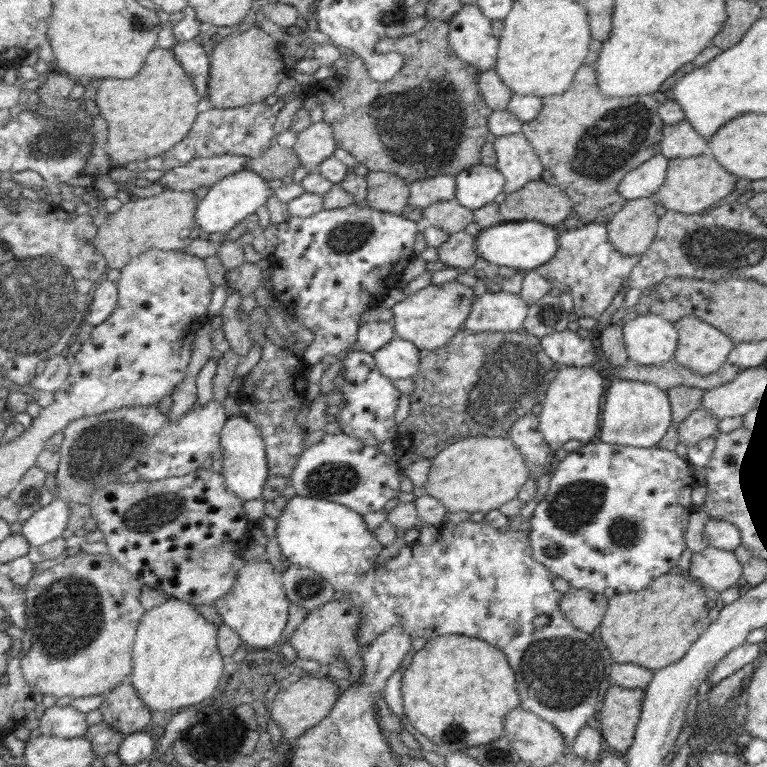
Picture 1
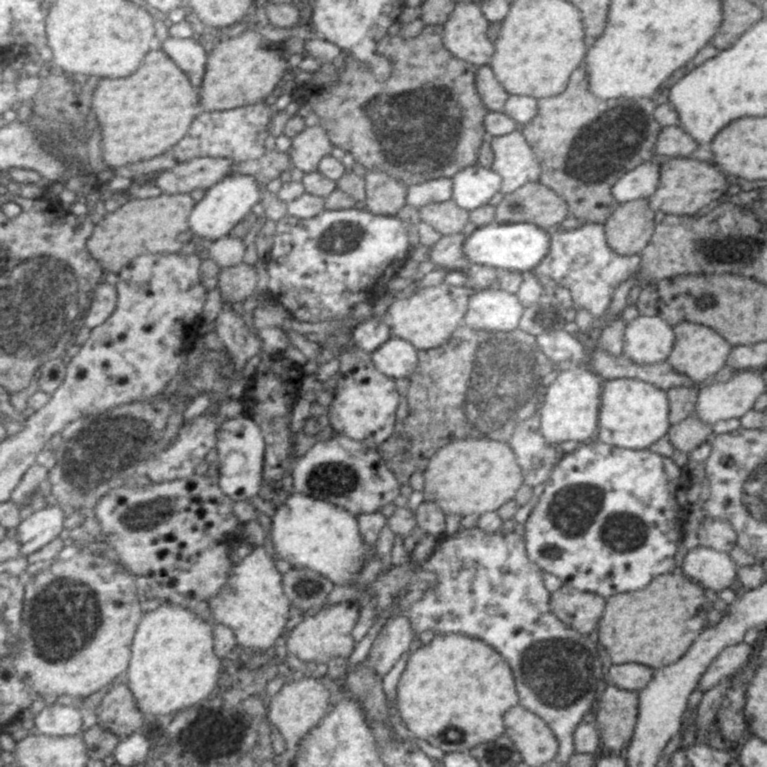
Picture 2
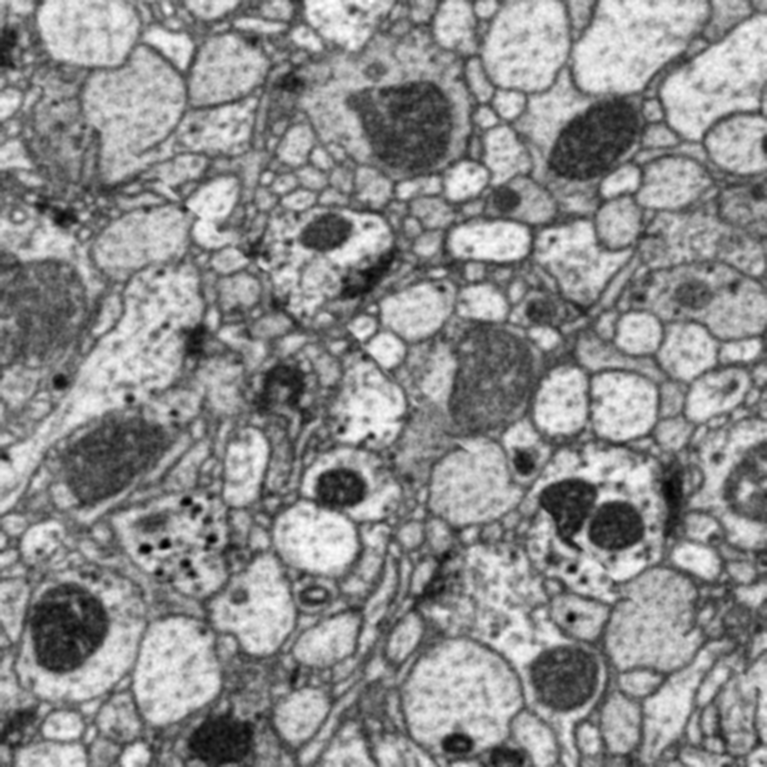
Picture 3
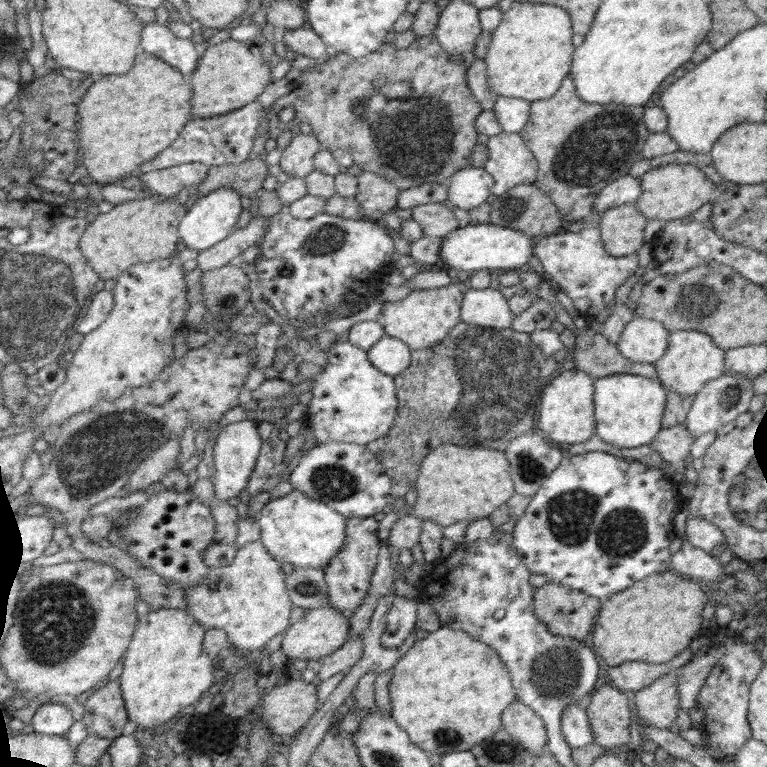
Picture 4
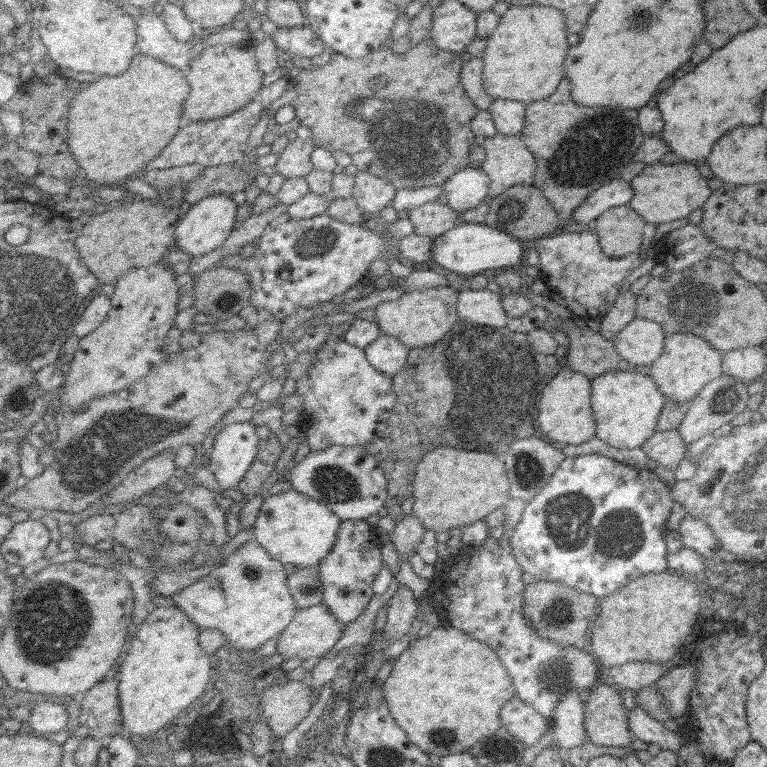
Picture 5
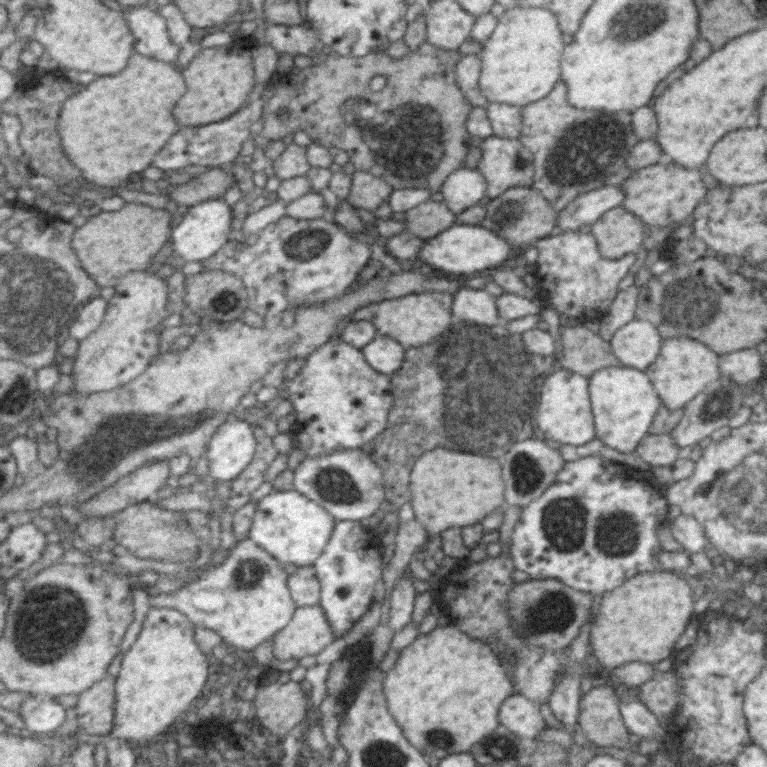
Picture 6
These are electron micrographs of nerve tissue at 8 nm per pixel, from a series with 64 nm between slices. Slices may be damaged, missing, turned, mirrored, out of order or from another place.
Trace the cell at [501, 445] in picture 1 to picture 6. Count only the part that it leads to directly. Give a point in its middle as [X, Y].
[452, 489]

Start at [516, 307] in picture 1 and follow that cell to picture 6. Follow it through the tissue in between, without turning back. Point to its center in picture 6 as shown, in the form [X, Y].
[478, 306]

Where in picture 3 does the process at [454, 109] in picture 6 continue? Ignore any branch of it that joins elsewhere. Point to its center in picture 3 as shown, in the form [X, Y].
[415, 118]

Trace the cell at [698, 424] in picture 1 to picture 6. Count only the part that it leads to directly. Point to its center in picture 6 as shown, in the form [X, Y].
[660, 450]

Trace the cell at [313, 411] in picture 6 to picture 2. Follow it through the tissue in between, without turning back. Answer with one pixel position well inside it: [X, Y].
[365, 404]

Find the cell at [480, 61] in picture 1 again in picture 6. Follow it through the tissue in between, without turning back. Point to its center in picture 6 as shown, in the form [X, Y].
[449, 25]

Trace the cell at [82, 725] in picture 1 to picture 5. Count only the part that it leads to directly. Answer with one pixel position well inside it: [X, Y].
[47, 717]

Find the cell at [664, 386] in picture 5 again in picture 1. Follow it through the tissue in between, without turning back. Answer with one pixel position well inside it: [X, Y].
[700, 347]

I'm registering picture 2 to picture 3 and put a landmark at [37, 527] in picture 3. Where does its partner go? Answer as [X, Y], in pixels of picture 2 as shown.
[29, 521]

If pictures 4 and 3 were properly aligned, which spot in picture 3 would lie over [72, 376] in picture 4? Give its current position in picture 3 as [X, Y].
[80, 382]

